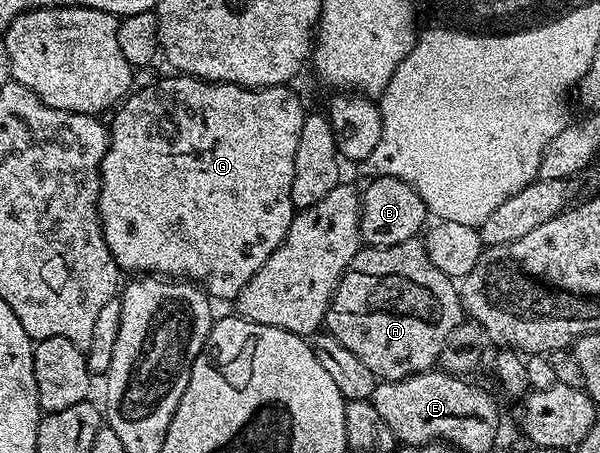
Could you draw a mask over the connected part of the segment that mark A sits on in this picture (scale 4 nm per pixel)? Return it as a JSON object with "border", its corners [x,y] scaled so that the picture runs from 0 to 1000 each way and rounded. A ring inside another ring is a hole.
{"border":[[[690,525],[643,547],[613,543],[597,547],[595,558],[585,570],[580,598],[568,611],[562,625],[562,636],[555,642],[555,667],[542,695],[540,722],[545,726],[547,740],[557,742],[565,755],[572,755],[572,764],[578,764],[578,773],[585,773],[585,781],[592,781],[592,790],[598,790],[598,799],[605,799],[605,808],[612,808],[612,817],[618,817],[618,826],[627,830],[630,841],[640,843],[643,839],[670,839],[700,821],[717,819],[727,806],[722,801],[728,792],[737,792],[737,777],[748,751],[748,740],[760,722],[767,720],[770,709],[772,682],[763,629],[745,605],[738,605],[738,596],[732,596],[732,587],[725,587],[725,578],[718,578],[707,536],[700,528]]]}

